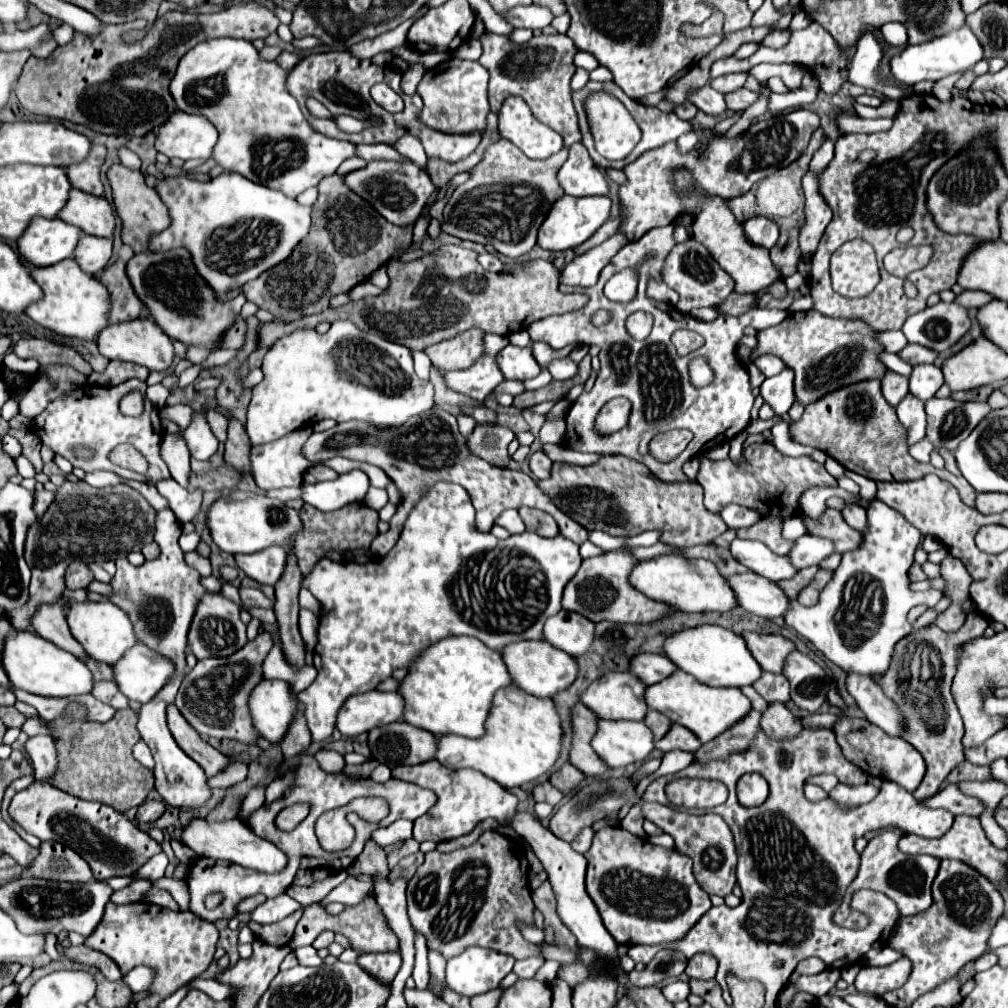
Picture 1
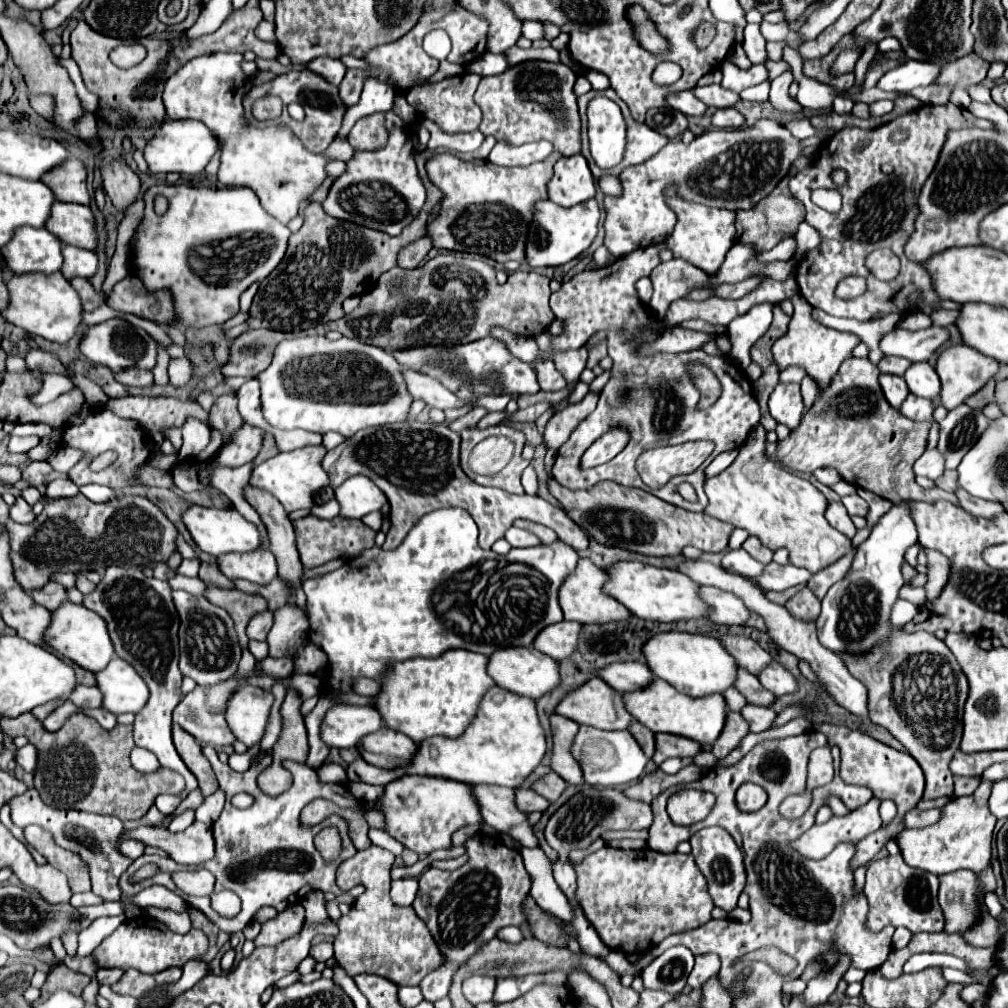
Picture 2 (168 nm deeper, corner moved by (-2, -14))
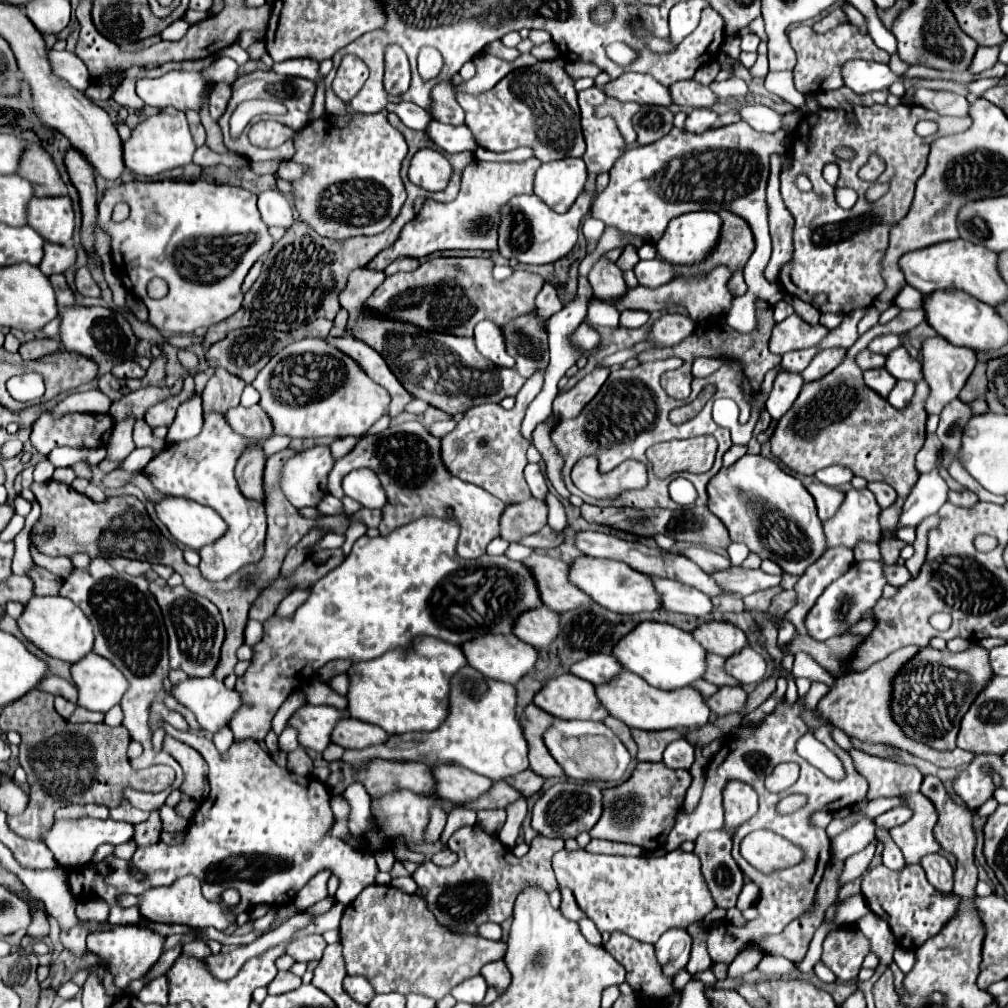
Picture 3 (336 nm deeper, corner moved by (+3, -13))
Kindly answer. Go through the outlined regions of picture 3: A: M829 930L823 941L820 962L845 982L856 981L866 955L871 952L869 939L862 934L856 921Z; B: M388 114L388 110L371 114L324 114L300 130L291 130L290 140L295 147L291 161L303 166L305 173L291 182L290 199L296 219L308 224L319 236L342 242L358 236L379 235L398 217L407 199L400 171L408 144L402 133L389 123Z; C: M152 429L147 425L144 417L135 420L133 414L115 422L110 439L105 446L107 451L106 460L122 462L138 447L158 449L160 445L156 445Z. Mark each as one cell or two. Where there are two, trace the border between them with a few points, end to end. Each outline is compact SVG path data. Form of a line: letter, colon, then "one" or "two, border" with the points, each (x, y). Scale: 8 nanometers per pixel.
A: one
B: one
C: two, border (135, 420), (132, 426), (132, 440), (135, 447)

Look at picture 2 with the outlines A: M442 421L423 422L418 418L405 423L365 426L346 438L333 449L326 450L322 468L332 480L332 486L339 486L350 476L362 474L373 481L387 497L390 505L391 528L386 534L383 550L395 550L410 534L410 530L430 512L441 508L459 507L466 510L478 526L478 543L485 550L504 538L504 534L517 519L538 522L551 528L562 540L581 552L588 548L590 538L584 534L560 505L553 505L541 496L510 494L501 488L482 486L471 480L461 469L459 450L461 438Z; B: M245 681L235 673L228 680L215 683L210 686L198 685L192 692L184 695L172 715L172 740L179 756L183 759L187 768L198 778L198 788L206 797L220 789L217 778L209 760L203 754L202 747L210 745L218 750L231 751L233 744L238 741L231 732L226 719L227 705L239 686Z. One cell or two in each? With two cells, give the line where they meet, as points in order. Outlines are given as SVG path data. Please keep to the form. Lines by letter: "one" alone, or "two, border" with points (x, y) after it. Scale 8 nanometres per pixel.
A: one
B: two, border (173, 724), (178, 724), (185, 729), (202, 746)

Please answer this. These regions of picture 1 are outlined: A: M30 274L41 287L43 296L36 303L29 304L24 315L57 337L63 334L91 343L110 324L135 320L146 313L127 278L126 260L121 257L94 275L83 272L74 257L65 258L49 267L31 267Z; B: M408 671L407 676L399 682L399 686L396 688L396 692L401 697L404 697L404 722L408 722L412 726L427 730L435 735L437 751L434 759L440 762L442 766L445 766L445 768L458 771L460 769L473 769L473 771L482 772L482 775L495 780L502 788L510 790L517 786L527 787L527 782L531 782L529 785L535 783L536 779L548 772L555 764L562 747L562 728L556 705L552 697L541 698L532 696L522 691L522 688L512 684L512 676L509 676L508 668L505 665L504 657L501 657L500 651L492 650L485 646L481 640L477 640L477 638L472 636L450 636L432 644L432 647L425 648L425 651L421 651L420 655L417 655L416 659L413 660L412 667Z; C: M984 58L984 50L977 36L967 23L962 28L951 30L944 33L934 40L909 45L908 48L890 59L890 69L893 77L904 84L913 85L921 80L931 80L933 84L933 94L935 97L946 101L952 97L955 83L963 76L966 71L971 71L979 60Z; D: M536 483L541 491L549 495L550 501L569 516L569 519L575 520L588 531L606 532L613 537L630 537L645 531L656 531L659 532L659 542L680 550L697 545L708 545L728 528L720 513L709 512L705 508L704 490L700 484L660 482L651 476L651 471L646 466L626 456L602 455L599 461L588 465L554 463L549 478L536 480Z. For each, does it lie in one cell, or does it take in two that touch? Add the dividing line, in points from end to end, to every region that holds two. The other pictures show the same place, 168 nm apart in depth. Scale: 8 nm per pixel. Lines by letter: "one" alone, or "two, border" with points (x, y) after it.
A: two, border (94, 275), (107, 290), (109, 299), (107, 320), (110, 323)
B: two, border (511, 683), (502, 687), (493, 696), (482, 735), (469, 737), (448, 733), (435, 736)
C: two, border (963, 72), (950, 73), (934, 81)
D: one

